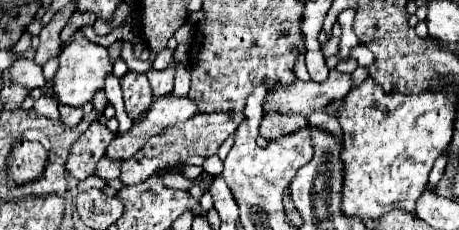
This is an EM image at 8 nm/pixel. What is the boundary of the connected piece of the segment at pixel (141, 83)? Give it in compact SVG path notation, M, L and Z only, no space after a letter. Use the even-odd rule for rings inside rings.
M128 71L120 79L120 85L122 85L124 103L126 103L126 111L128 111L130 119L138 119L152 101L152 89L150 89L148 77Z

